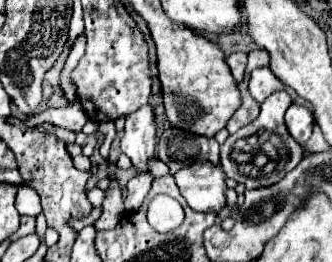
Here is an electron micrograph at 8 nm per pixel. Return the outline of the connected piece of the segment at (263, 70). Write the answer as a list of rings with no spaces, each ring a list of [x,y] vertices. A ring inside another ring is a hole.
[[[257,67],[257,69],[251,73],[249,91],[251,91],[251,95],[253,95],[253,99],[255,99],[257,103],[265,101],[271,93],[281,90],[286,90],[292,100],[297,96],[293,89],[285,87],[285,85],[273,75],[273,71],[271,71],[269,67]]]

